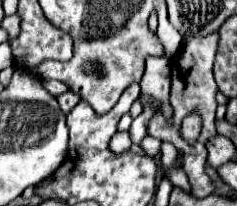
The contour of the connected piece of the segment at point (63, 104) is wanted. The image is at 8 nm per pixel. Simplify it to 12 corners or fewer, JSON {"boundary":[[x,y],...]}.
{"boundary":[[72,91],[56,97],[60,109],[70,113],[72,107],[80,101]]}

